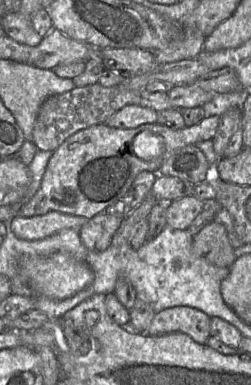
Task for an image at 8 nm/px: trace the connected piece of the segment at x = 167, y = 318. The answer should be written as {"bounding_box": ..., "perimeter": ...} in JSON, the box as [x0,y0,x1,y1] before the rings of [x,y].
{"bounding_box":[146,306,210,344],"perimeter":[[[176,306],[155,313],[146,334],[158,336],[168,333],[184,333],[199,344],[207,344],[210,333],[210,317],[199,309]]]}

